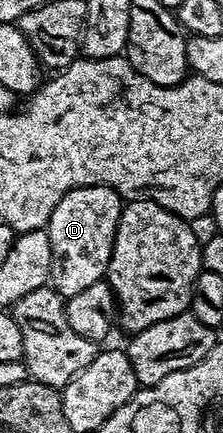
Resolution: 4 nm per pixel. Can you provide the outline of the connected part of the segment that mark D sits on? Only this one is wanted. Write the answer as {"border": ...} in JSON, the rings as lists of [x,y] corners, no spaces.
{"border":[[[102,183],[88,187],[75,187],[65,193],[53,210],[45,228],[51,250],[51,277],[49,286],[64,300],[89,289],[106,276],[113,241],[125,200],[111,187]]]}

